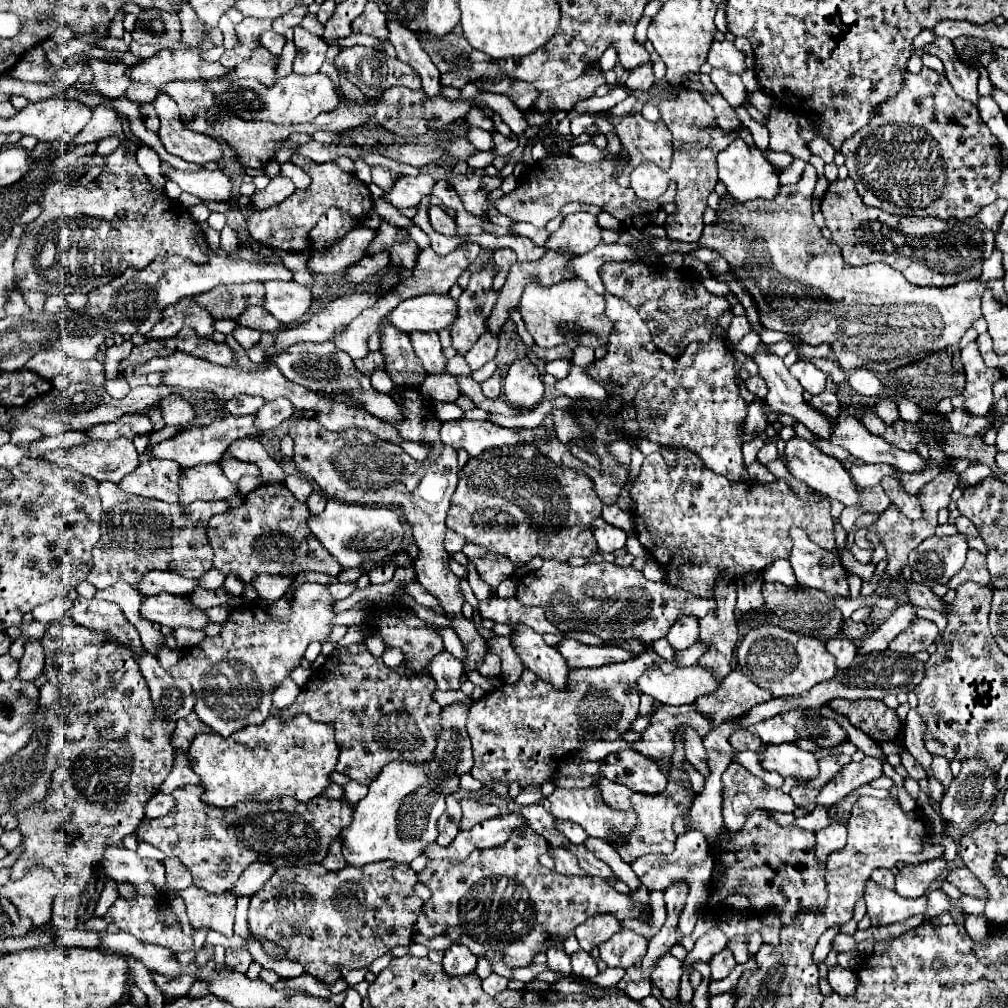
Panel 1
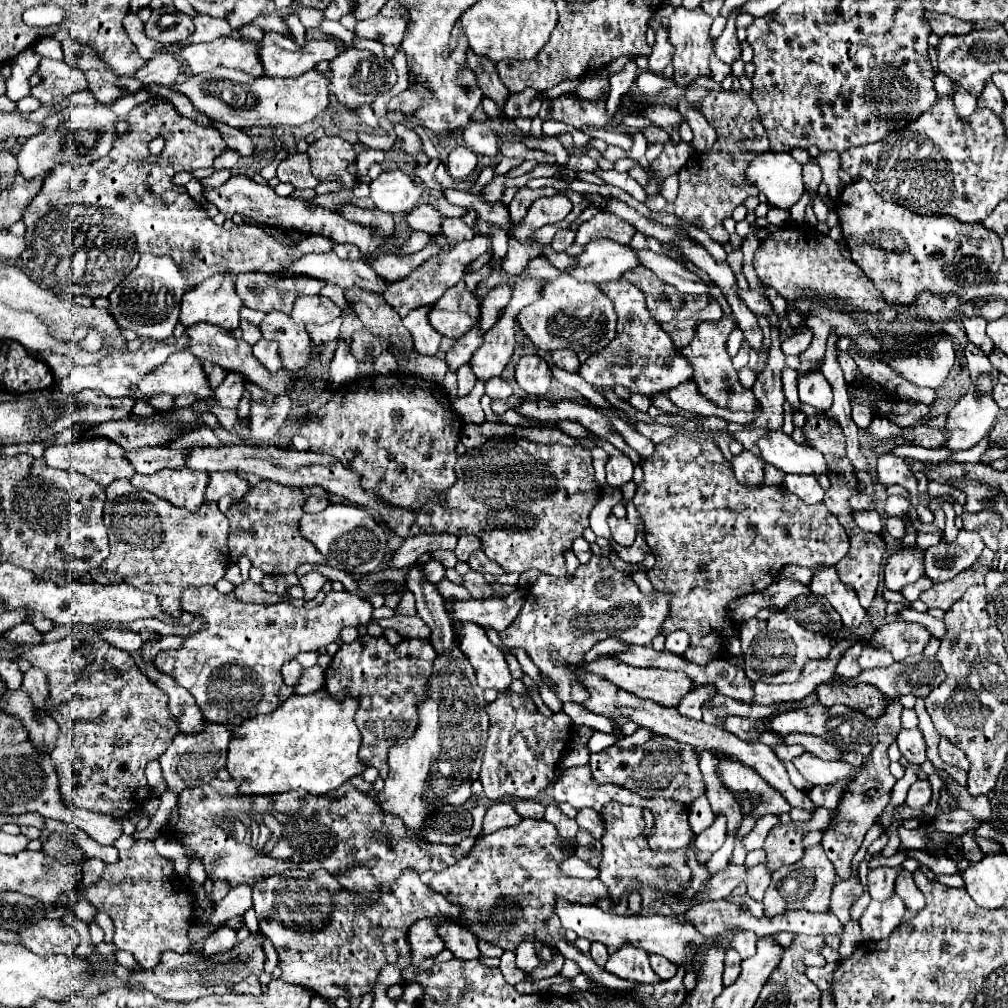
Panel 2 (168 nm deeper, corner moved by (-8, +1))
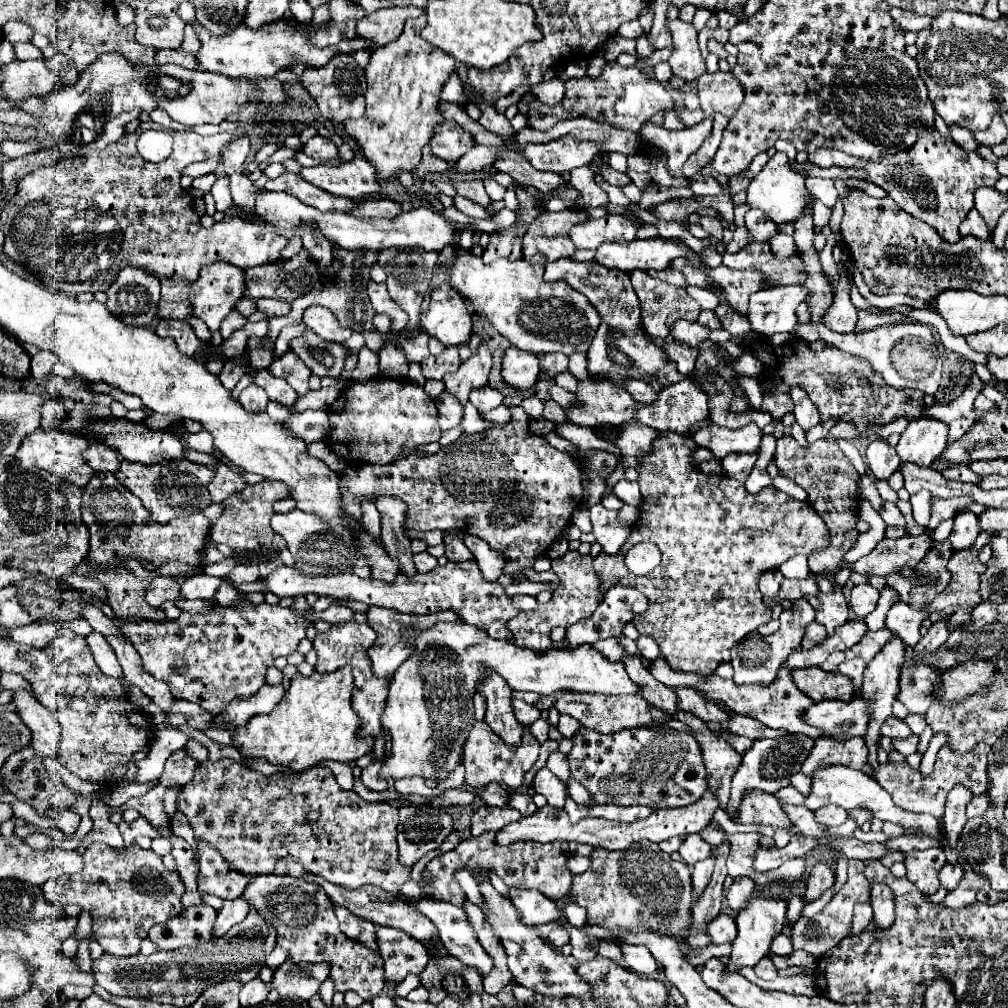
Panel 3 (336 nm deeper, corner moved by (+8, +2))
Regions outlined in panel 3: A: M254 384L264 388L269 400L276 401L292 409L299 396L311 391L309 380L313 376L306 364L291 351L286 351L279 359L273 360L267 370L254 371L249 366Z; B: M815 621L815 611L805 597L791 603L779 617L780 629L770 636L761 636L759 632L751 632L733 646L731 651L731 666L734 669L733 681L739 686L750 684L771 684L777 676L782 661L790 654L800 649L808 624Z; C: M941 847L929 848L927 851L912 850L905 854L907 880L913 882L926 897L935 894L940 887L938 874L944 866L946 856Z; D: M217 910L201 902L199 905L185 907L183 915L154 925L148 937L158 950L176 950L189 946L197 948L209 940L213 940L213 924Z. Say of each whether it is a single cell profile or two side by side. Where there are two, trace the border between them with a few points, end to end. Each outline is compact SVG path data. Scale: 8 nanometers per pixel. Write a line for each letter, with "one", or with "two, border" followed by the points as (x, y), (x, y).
A: two, border (267, 370), (273, 375), (284, 379), (299, 395)
B: one
C: one
D: one

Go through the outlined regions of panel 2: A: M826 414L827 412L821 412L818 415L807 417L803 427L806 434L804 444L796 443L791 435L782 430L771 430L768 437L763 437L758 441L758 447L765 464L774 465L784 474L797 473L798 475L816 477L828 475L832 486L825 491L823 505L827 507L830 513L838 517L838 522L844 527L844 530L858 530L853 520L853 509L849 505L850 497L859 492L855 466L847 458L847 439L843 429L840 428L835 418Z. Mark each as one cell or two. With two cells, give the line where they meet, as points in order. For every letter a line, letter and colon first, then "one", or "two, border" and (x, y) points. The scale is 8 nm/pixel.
A: two, border (806, 440), (827, 462), (828, 475)

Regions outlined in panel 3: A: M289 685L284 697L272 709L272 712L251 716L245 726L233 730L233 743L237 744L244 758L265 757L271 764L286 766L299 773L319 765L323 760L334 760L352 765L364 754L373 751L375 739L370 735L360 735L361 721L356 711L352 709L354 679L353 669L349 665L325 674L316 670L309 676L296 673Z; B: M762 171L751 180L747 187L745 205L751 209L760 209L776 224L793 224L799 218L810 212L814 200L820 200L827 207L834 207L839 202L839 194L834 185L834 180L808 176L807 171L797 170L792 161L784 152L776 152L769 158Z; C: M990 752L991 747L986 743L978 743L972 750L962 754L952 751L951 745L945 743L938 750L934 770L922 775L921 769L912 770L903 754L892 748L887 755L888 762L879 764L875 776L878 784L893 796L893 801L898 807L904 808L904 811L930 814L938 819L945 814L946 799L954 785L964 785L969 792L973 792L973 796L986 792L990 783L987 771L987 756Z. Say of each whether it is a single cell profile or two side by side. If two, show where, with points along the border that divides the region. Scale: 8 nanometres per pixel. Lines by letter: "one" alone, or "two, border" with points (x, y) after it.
A: one
B: two, border (807, 175), (805, 187), (816, 199)
C: one

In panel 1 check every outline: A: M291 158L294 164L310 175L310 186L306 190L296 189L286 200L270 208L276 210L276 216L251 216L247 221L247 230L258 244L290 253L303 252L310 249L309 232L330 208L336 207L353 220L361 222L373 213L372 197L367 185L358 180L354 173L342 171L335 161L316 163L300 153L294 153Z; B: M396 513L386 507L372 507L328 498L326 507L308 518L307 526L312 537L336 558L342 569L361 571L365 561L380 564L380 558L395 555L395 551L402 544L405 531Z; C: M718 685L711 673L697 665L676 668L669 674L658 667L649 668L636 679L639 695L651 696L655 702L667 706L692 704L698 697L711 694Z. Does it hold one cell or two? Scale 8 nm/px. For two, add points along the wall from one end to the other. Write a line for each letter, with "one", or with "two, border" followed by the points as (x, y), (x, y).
A: one
B: one
C: one

